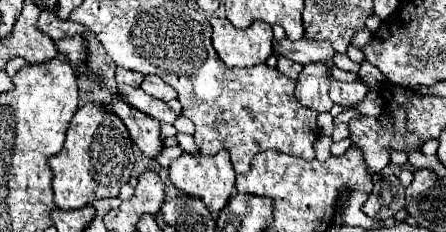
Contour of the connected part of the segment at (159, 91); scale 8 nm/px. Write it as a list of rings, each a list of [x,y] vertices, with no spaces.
[[[154,75],[144,77],[142,89],[144,89],[150,97],[156,97],[156,99],[160,99],[160,101],[172,101],[172,99],[178,97],[178,93],[174,91],[174,87],[170,87],[170,85],[164,83],[160,77],[154,77]]]

